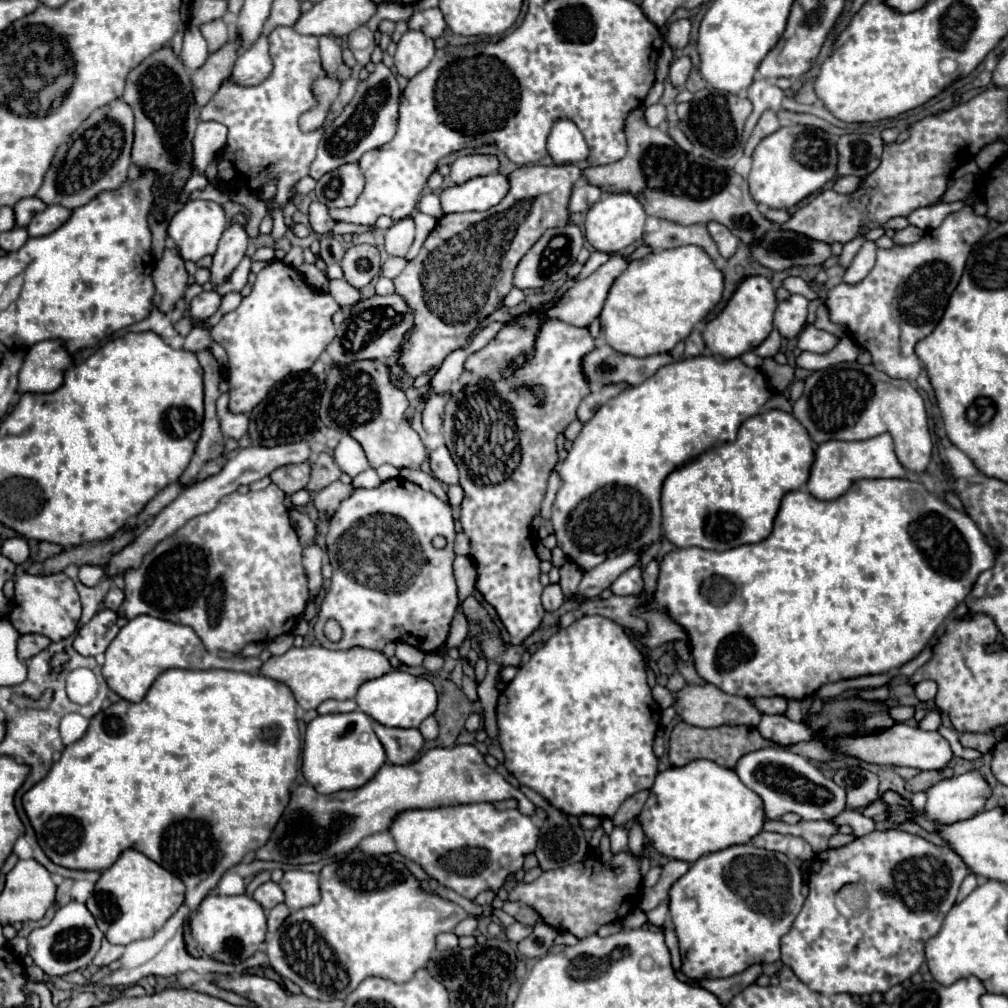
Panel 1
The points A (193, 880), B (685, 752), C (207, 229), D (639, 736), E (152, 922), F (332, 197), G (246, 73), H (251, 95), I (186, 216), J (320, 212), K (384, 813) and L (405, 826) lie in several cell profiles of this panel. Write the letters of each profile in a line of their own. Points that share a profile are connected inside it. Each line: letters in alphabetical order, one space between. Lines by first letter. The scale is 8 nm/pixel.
A
B
C I
D
E
F
G
H
J
K
L

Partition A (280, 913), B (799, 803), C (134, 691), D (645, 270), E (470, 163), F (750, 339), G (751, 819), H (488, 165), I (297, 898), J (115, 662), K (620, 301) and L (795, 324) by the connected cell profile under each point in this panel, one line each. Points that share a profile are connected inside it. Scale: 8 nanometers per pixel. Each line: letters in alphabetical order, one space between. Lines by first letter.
A
B
C J
D K
E H
F
G
I
L

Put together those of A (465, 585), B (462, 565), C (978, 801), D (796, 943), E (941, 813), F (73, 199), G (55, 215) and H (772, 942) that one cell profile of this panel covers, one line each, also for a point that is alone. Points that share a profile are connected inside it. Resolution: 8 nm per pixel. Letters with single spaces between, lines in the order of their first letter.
A B
C E
D
F
G
H

